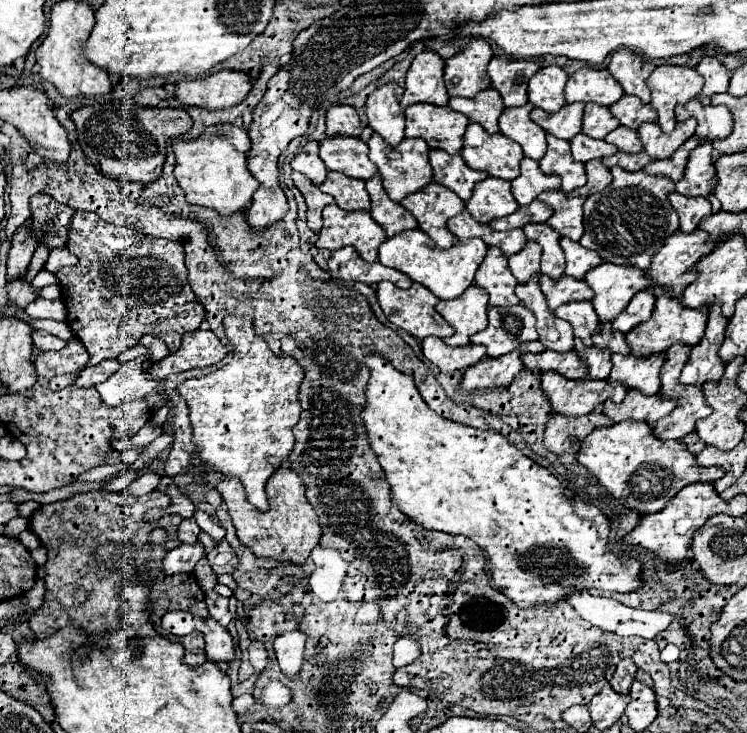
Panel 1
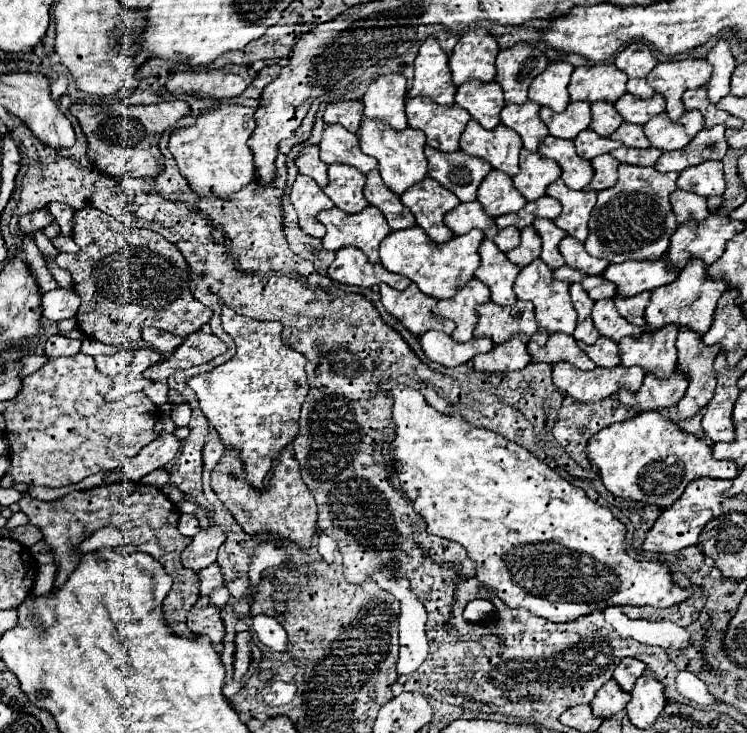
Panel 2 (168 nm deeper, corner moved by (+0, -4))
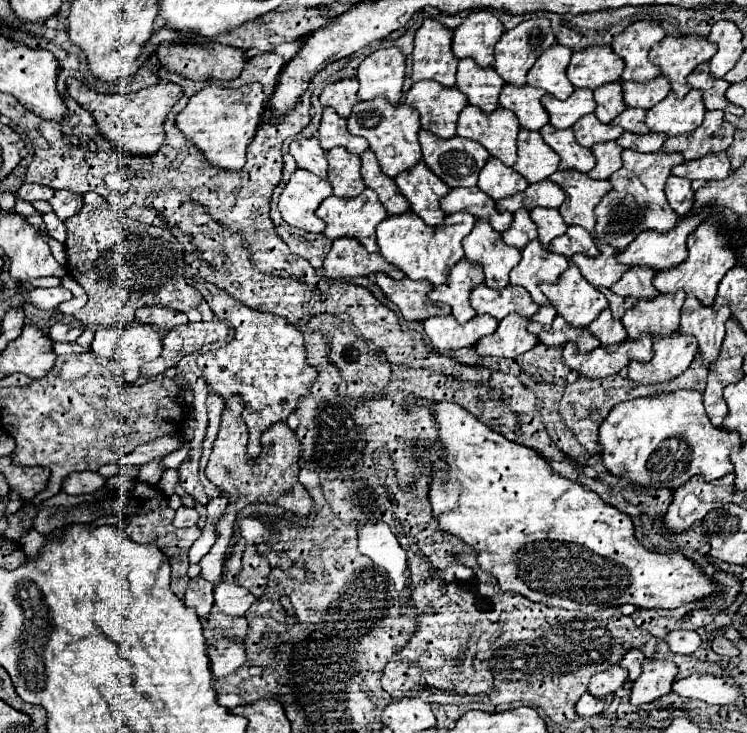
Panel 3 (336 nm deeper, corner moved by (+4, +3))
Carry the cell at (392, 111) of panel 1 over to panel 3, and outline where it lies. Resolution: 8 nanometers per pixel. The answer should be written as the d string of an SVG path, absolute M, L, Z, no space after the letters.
M387 47L371 53L357 69L357 79L361 83L359 87L359 99L369 101L375 97L387 99L391 105L401 105L403 99L403 77L405 77L405 57L397 47Z

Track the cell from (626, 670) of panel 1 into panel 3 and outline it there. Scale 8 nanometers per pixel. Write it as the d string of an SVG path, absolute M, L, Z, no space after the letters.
M629 649L625 657L619 661L619 665L629 671L629 681L635 681L641 675L643 661L645 661L645 655L639 649Z

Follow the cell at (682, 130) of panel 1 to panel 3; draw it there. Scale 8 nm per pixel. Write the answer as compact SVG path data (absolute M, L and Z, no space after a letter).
M691 89L683 99L677 99L673 93L669 93L663 101L647 111L645 125L649 131L663 133L667 137L689 135L703 123L703 115L705 105L701 91Z

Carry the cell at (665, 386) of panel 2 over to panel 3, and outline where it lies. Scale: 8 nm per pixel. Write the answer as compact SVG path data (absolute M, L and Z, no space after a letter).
M675 333L667 339L653 339L653 359L649 363L629 363L627 367L627 379L637 383L637 385L655 385L655 383L665 383L671 381L675 377L679 377L693 361L693 357L697 355L697 341L691 335L681 335Z

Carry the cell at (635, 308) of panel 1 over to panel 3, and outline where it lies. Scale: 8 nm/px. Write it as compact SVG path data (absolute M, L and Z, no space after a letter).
M633 267L627 269L625 275L611 287L611 291L619 297L633 297L633 299L653 299L657 295L655 287L651 285L655 273L647 267Z

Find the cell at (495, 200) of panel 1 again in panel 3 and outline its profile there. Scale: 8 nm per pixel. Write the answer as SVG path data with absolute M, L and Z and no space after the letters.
M489 157L485 167L479 173L477 187L487 193L491 199L505 199L515 193L521 193L529 187L529 183L513 171L513 167L503 165L499 159Z

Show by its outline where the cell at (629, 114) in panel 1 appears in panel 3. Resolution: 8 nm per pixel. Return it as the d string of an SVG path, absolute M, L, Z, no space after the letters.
M659 75L647 83L633 83L633 81L623 81L623 101L627 107L639 107L639 109L651 109L657 105L661 99L665 99L671 91L669 81Z

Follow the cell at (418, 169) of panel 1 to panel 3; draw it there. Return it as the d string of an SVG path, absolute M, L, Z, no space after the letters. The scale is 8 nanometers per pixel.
M381 97L373 101L359 101L353 107L351 117L347 119L347 127L353 135L365 137L369 141L369 149L375 153L381 165L381 171L391 179L421 161L421 147L417 141L417 133L421 129L419 113L409 105L393 107Z

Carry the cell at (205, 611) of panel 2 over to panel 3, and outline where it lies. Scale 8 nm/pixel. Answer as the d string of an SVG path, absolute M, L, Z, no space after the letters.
M203 577L191 579L183 601L187 607L193 607L201 619L207 619L207 615L213 607L213 585L209 581L205 581Z

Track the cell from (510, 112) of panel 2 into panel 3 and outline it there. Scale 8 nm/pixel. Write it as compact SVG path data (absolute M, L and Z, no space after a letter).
M505 85L499 97L499 105L513 111L523 129L539 131L543 125L549 123L549 115L539 103L543 95L545 95L543 89L535 89L527 85L525 87Z

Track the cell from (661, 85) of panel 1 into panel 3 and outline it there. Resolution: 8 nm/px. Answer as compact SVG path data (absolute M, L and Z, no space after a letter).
M667 35L649 51L649 61L661 69L671 83L671 93L679 99L689 91L687 75L695 71L697 65L711 61L715 55L715 45L709 43L705 37L681 37L681 35Z

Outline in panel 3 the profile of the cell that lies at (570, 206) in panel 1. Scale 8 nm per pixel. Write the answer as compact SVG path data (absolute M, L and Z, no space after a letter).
M555 171L553 175L549 175L549 179L565 191L565 201L559 207L559 213L565 219L565 223L593 231L593 207L611 189L609 181L591 179L579 171Z

